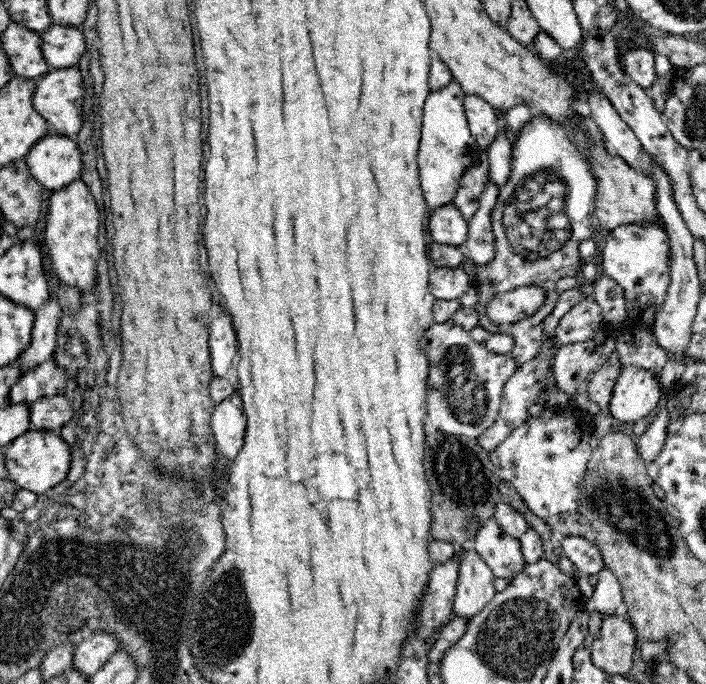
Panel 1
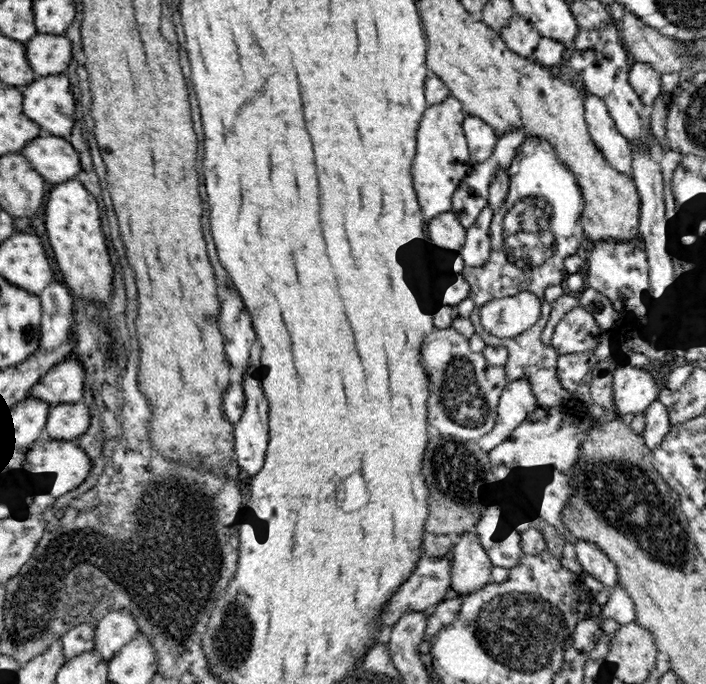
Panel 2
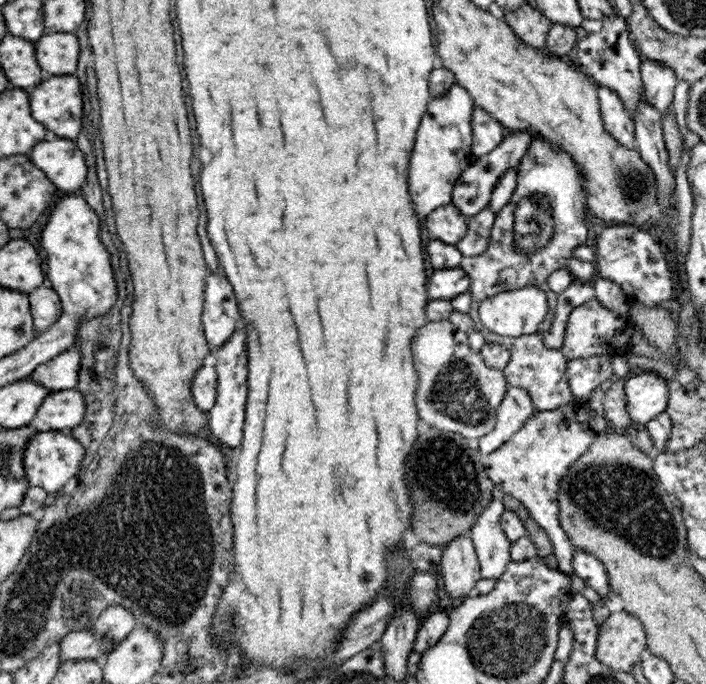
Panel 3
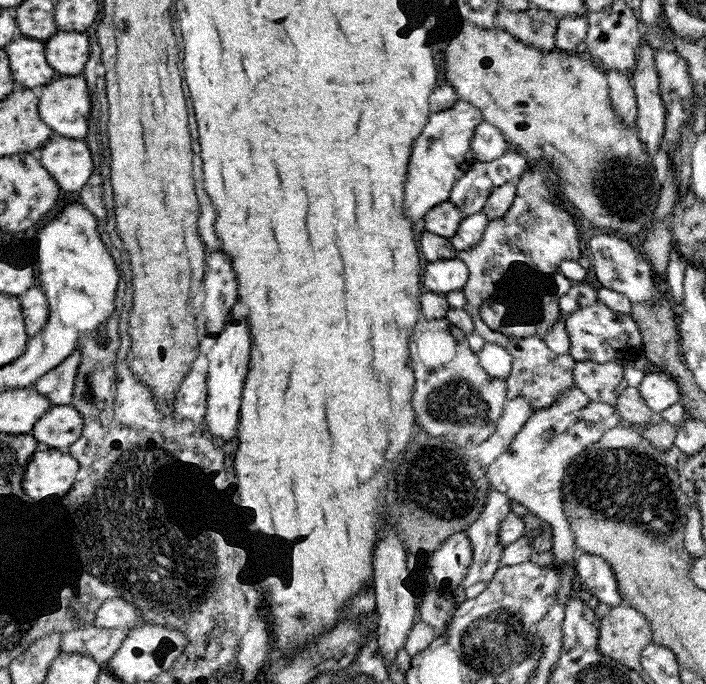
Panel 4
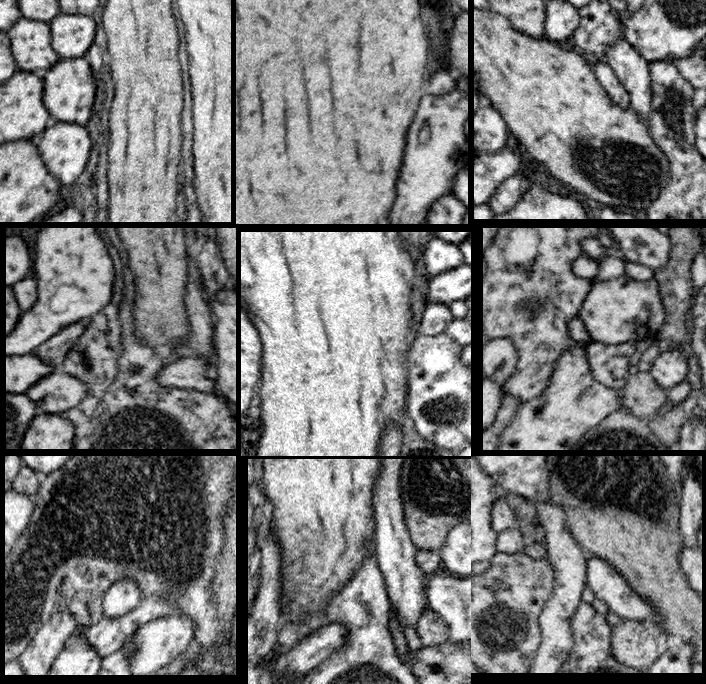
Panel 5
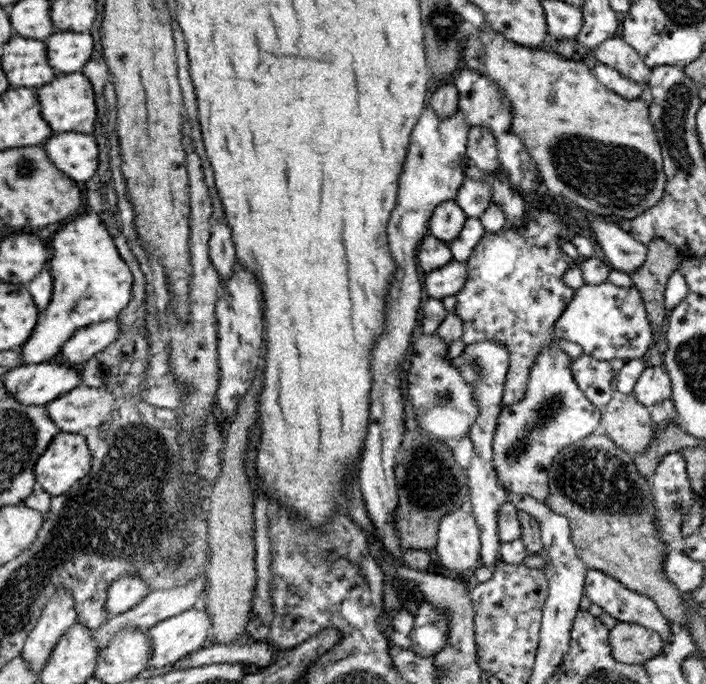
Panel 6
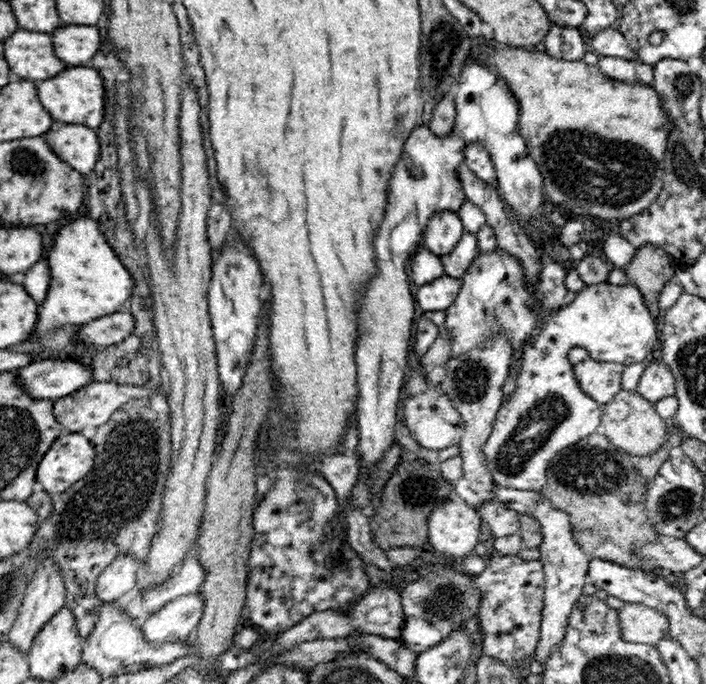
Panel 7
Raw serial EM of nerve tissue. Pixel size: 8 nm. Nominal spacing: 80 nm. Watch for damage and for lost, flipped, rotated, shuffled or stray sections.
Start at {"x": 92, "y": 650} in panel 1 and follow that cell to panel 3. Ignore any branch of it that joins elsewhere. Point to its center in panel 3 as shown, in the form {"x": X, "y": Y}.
{"x": 116, "y": 625}

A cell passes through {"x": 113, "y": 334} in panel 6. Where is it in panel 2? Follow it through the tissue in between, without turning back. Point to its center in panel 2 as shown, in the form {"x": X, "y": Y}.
{"x": 66, "y": 384}

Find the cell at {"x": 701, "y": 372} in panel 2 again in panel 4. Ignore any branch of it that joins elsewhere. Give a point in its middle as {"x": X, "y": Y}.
{"x": 694, "y": 433}

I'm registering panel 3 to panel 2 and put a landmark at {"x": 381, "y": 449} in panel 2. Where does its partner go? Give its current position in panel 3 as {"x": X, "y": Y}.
{"x": 371, "y": 439}

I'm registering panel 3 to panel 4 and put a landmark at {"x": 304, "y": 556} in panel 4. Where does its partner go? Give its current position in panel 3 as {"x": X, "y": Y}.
{"x": 302, "y": 552}

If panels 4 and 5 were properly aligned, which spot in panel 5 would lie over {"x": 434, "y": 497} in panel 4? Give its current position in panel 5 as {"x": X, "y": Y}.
{"x": 439, "y": 495}

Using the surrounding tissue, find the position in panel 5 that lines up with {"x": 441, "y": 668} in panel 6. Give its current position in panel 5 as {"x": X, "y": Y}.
{"x": 448, "y": 663}

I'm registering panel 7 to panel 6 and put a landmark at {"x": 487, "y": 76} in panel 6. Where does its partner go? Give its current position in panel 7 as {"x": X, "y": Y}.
{"x": 488, "y": 79}

